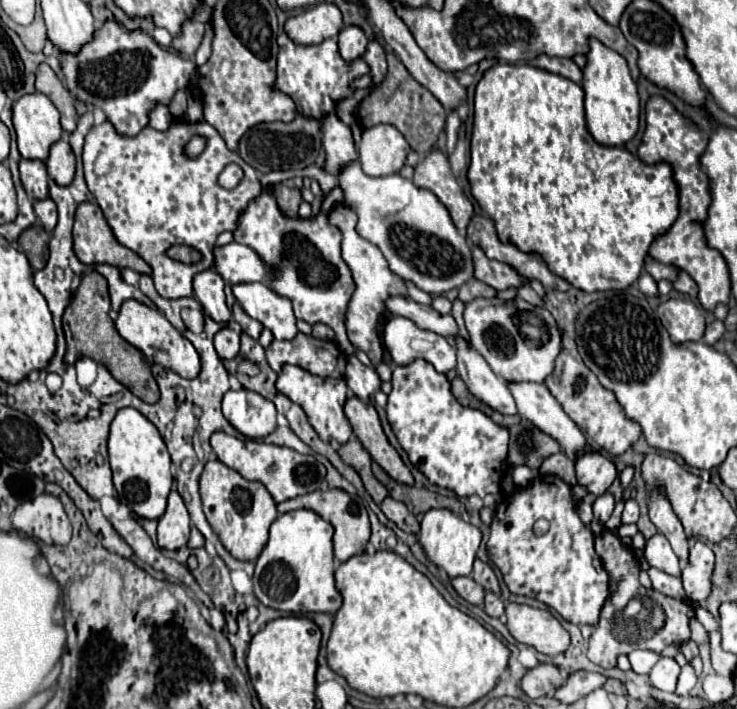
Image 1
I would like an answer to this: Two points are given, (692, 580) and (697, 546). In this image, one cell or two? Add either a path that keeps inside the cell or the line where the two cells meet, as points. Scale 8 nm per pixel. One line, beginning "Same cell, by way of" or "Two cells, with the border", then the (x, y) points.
Same cell, by way of (695, 575)

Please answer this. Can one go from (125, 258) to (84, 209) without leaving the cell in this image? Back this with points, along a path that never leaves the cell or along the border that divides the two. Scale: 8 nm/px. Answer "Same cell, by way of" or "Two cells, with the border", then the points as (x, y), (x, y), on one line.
Same cell, by way of (98, 233)

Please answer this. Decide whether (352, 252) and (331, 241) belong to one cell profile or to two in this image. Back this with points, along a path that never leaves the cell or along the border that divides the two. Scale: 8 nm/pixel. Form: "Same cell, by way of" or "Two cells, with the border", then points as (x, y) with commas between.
Two cells, with the border (342, 203), (331, 210), (328, 219), (331, 221), (331, 224), (334, 224), (342, 232), (342, 257), (351, 269), (351, 274), (355, 281), (355, 292)

